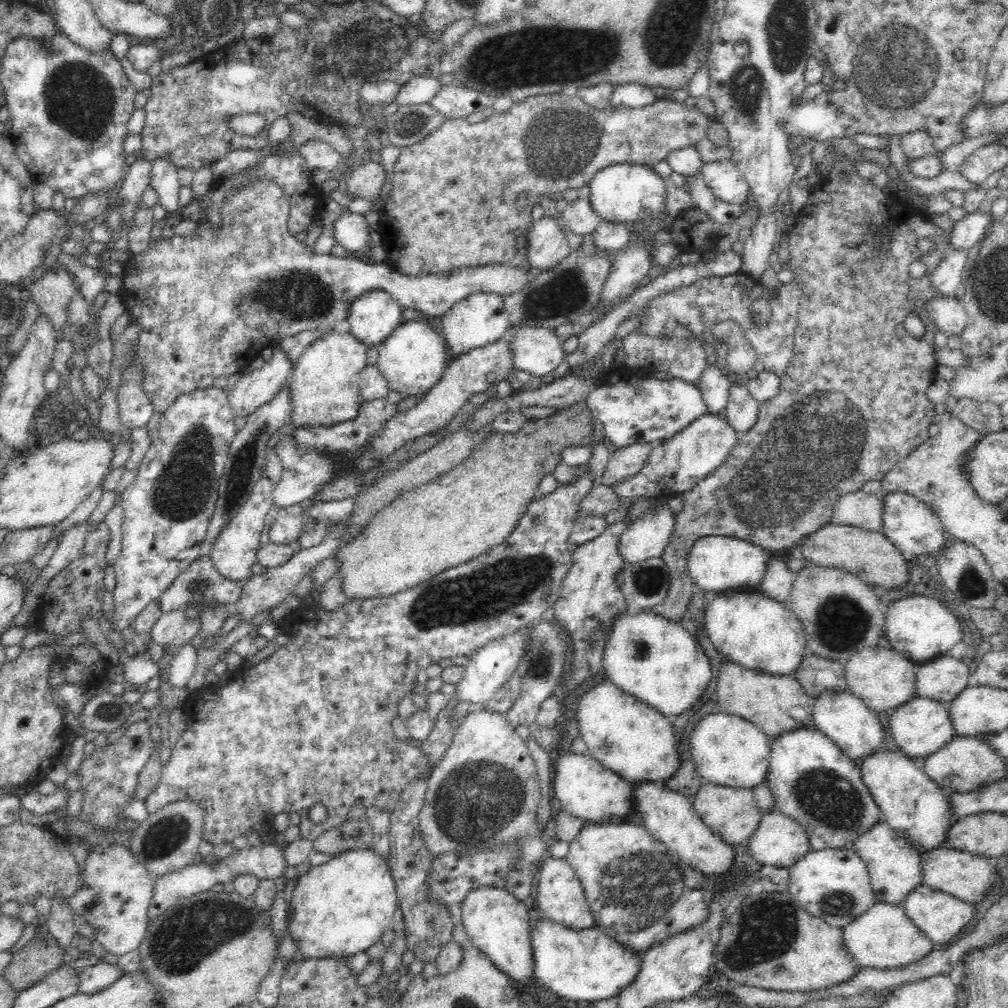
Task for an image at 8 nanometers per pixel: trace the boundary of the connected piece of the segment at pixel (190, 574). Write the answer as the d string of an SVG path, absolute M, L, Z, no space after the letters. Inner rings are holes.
M208 552L208 554L198 556L195 561L192 561L191 565L184 572L180 572L172 580L172 584L159 596L160 614L165 615L180 609L182 611L196 609L196 615L198 615L204 607L209 607L214 603L216 605L233 605L239 601L240 595L243 594L244 583L236 582L231 578L224 578L216 570L211 553Z

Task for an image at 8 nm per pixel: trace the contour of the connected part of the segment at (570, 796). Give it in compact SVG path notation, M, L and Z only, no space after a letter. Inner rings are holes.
M555 749L554 757L555 774L550 787L551 795L559 800L561 809L566 813L590 822L623 822L635 814L630 781L600 764L587 752Z

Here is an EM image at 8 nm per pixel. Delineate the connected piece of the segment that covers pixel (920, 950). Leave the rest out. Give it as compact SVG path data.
M877 901L873 906L864 910L860 917L847 923L841 930L845 948L854 957L854 962L862 967L900 968L900 966L920 960L933 950L934 943L906 916L902 904Z

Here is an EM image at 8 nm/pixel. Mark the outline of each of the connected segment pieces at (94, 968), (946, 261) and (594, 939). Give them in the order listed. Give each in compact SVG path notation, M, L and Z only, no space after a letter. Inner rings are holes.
M98 960L96 964L86 967L79 974L79 992L88 995L97 994L116 982L122 973L123 971L115 963Z
M968 249L947 252L930 274L930 285L936 294L954 295L961 291L962 274L966 266Z
M544 919L534 922L530 934L532 947L532 973L536 982L545 988L550 988L558 998L566 998L579 1003L602 1001L620 995L624 987L630 986L633 978L636 978L640 966L642 966L641 952L628 949L622 941L616 937L608 937L597 927L576 930L560 922Z

